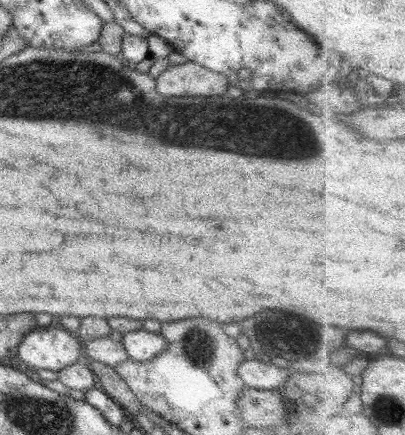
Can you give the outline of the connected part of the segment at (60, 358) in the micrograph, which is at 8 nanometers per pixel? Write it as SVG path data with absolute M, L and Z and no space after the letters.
M37 326L20 342L17 356L32 370L58 372L83 361L84 345L77 335L64 328Z

